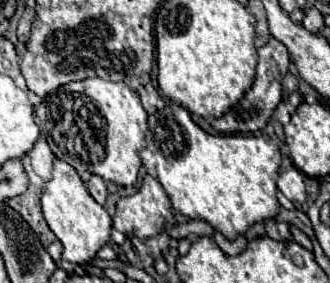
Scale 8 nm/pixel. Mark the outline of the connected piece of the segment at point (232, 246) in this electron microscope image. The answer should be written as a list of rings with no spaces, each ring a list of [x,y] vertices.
[[[215,231],[215,233],[213,233],[213,239],[215,239],[215,243],[219,245],[219,249],[221,249],[223,253],[227,253],[227,255],[237,255],[237,253],[241,253],[241,251],[247,247],[245,235],[239,235],[235,241],[227,241],[219,231]]]

